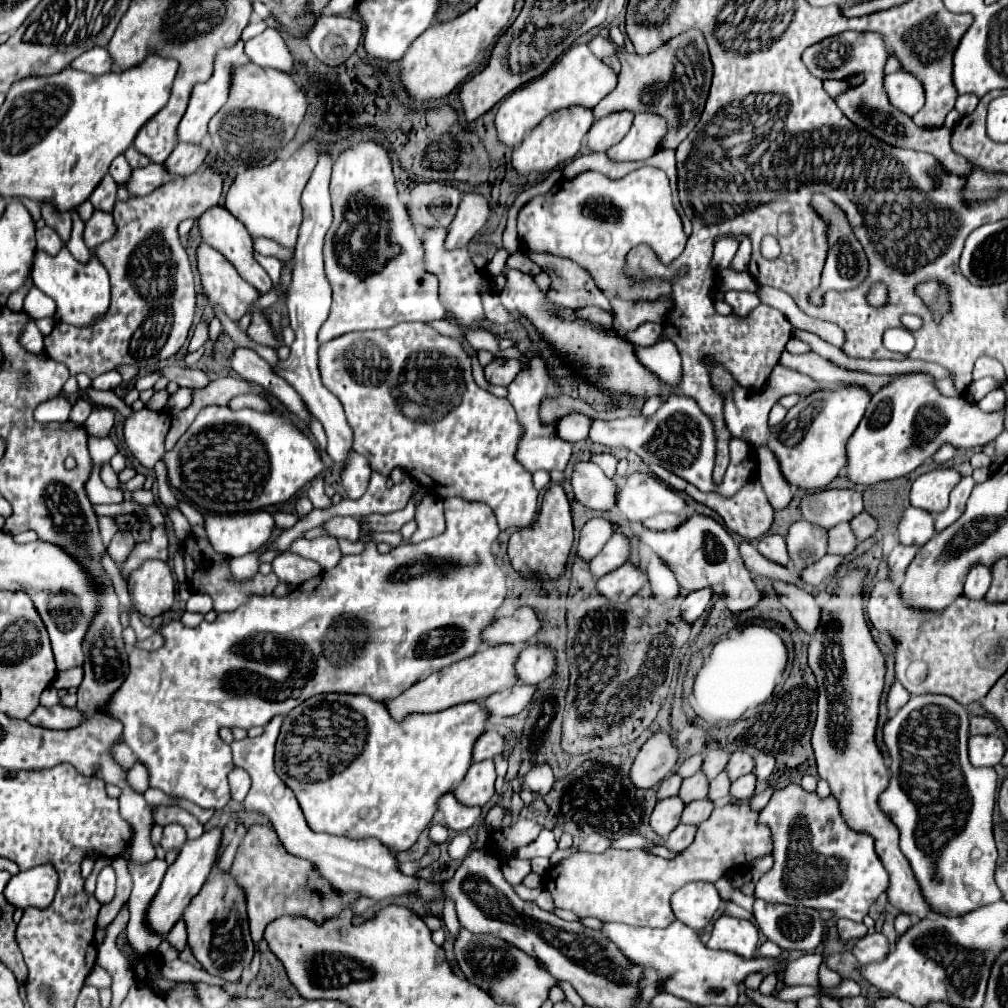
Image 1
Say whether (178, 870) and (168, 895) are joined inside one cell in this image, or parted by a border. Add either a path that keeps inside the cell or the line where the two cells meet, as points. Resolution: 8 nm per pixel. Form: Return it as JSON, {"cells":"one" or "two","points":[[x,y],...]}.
{"cells":"one","points":[[174,883]]}

